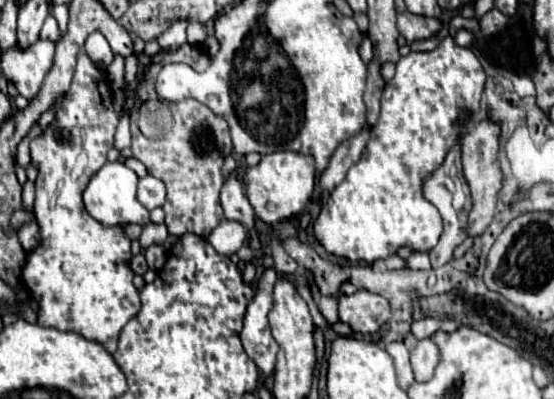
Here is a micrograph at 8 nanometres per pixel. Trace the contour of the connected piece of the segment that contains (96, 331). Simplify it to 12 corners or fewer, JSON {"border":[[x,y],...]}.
{"border":[[79,52],[31,142],[37,324],[117,350],[139,312],[125,226],[81,194],[119,118]]}

